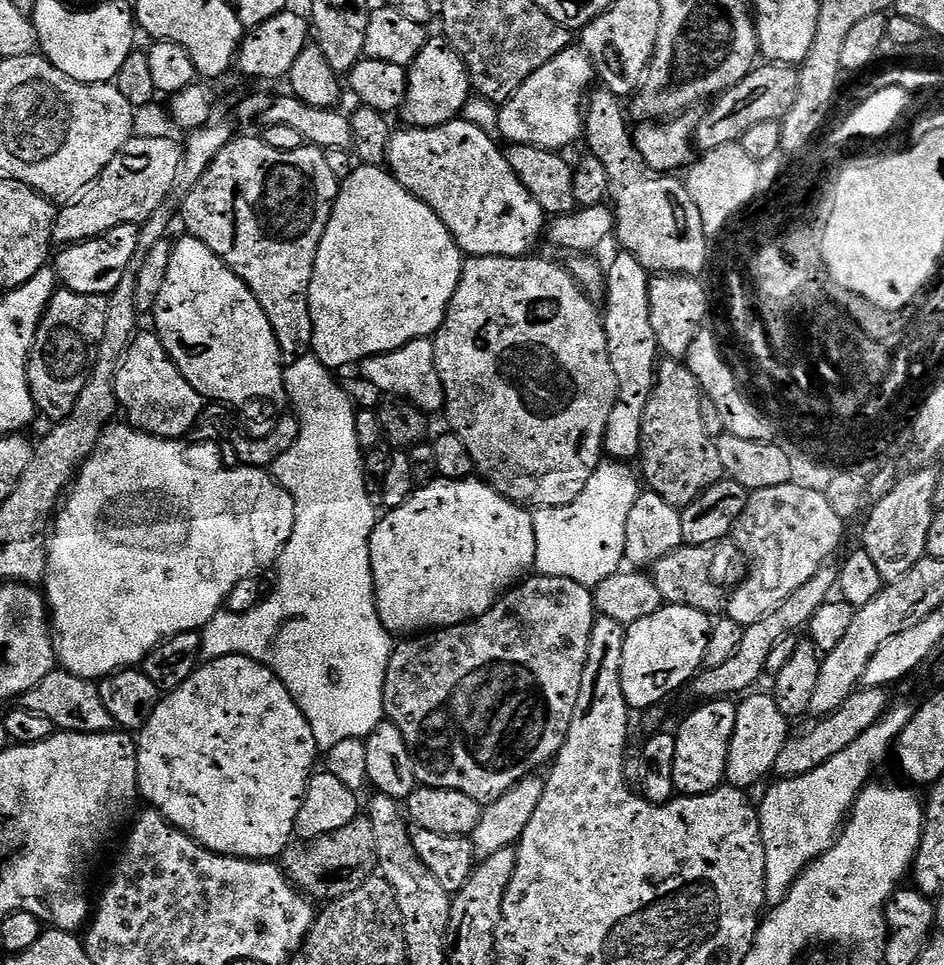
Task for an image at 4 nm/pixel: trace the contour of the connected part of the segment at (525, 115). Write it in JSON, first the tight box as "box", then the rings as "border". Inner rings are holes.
{"box":[499,46,596,150],"border":[[[579,46],[565,48],[550,58],[542,70],[534,70],[534,74],[522,82],[520,89],[506,103],[499,105],[499,135],[504,135],[509,145],[529,144],[539,148],[565,150],[584,135],[586,97],[596,79],[596,65],[587,52]]]}

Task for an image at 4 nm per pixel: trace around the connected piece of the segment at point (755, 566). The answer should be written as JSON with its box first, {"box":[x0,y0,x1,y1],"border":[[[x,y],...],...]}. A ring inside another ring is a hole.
{"box":[727,482,846,629],"border":[[[793,482],[752,492],[746,510],[731,535],[748,560],[748,574],[728,600],[727,619],[738,622],[746,629],[774,614],[774,610],[778,610],[778,606],[782,606],[782,602],[798,590],[798,586],[810,582],[810,578],[814,578],[814,574],[831,561],[828,559],[839,550],[844,540],[844,526],[846,520],[838,515],[820,488],[807,488],[804,484]]]}

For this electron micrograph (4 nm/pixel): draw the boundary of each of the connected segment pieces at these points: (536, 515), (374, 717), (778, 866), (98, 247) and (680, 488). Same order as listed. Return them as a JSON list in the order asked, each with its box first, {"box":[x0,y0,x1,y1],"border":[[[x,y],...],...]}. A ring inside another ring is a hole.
[{"box":[532,462,642,589],"border":[[[602,462],[594,470],[590,482],[586,482],[586,490],[574,498],[566,506],[557,508],[538,508],[532,512],[534,534],[536,535],[536,566],[535,571],[541,576],[554,578],[570,578],[574,582],[595,589],[606,578],[621,571],[625,563],[626,520],[630,510],[634,510],[634,502],[638,502],[642,491],[642,480],[639,475],[631,472],[624,462]]]},{"box":[200,354,394,750],"border":[[[309,354],[291,361],[284,370],[284,389],[288,392],[288,399],[294,414],[300,420],[300,437],[282,458],[275,460],[270,469],[270,475],[292,495],[296,505],[294,506],[294,530],[288,539],[288,545],[284,547],[278,561],[280,577],[269,591],[268,597],[254,610],[249,612],[229,612],[221,610],[210,618],[210,622],[204,625],[200,632],[200,650],[205,661],[226,658],[227,656],[245,656],[269,670],[279,678],[282,686],[286,686],[288,693],[294,698],[294,702],[302,710],[306,722],[310,722],[310,730],[314,730],[317,749],[327,750],[338,746],[338,742],[346,742],[346,738],[366,738],[385,719],[384,714],[384,683],[386,682],[386,670],[392,657],[394,647],[393,637],[384,629],[378,614],[376,605],[376,587],[372,577],[370,566],[370,538],[376,529],[378,519],[377,505],[368,496],[366,482],[364,481],[364,456],[358,442],[356,433],[356,414],[351,398],[344,392],[344,385],[338,379],[335,380],[333,369],[326,367],[314,354]]]},{"box":[759,703,912,906],"border":[[[893,703],[883,718],[874,722],[874,726],[870,726],[870,730],[866,730],[862,734],[862,738],[850,742],[850,746],[846,746],[846,750],[842,750],[842,754],[834,754],[834,758],[822,762],[822,766],[801,776],[777,779],[775,781],[777,784],[765,794],[764,801],[759,801],[760,833],[766,854],[764,899],[769,905],[775,906],[784,901],[793,882],[797,880],[801,872],[822,854],[826,854],[826,850],[830,850],[835,844],[836,837],[840,835],[840,829],[848,813],[852,810],[852,803],[856,801],[856,796],[873,779],[872,771],[883,762],[887,754],[889,757],[902,730],[911,722],[912,714],[911,707],[907,708],[904,704]]]},{"box":[54,224,140,297],"border":[[[123,224],[114,226],[114,230],[96,236],[92,240],[61,247],[60,253],[57,251],[54,256],[57,281],[71,292],[107,297],[128,273],[128,267],[138,250],[139,237],[140,230],[137,225]]]},{"box":[638,359,726,510],"border":[[[661,359],[656,365],[656,385],[644,415],[638,464],[644,467],[642,476],[647,487],[681,510],[726,476],[713,437],[704,431],[701,399],[700,387],[687,363]],[[656,440],[660,444],[668,440],[668,448],[656,444]]]}]

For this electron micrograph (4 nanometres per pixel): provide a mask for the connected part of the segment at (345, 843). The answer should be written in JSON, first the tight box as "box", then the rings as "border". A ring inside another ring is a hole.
{"box":[282,814,377,901],"border":[[[361,814],[354,822],[350,822],[350,826],[342,826],[342,830],[334,830],[334,834],[322,834],[322,838],[310,838],[309,840],[297,839],[284,851],[282,867],[289,884],[313,901],[341,900],[346,894],[354,894],[354,890],[358,890],[358,886],[362,886],[362,882],[366,882],[377,871],[374,826],[368,821],[367,815]]]}

